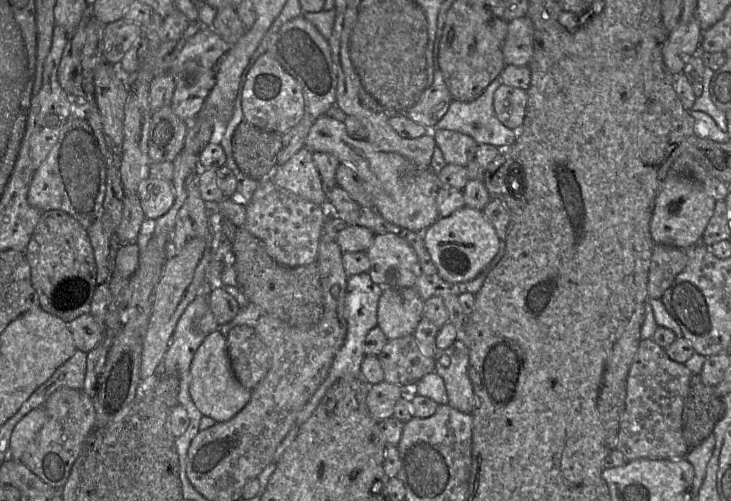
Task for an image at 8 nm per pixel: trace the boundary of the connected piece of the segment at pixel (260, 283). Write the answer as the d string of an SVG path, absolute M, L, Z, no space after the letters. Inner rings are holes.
M243 226L234 234L232 253L237 287L250 303L300 329L312 328L320 321L324 296L317 261L295 268L281 266L268 255L264 243Z

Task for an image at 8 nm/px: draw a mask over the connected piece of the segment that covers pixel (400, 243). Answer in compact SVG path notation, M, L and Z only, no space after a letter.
M393 233L375 235L366 255L370 261L368 274L375 284L380 285L383 289L415 287L415 283L421 275L421 267L414 250L401 237Z

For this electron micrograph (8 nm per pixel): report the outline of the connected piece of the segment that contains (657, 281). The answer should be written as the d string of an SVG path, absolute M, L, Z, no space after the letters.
M655 244L648 274L648 298L661 299L687 263L685 249Z

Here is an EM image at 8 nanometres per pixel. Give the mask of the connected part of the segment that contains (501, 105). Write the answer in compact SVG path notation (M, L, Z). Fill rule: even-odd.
M501 84L493 95L493 107L498 120L507 128L518 131L524 121L527 106L525 90Z

